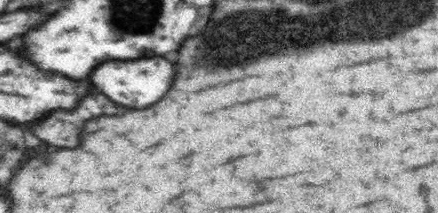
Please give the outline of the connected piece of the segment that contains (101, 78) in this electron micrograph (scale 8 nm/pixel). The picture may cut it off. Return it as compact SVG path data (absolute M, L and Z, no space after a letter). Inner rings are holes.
M162 56L138 58L138 60L112 60L112 62L100 64L90 74L90 82L94 84L94 88L106 94L112 102L124 104L130 108L148 108L150 104L158 102L170 88L172 78L174 78L174 68Z

